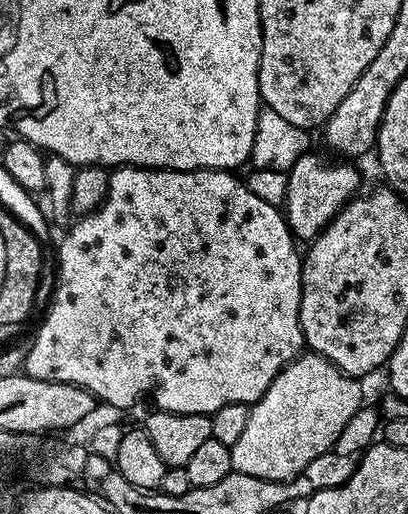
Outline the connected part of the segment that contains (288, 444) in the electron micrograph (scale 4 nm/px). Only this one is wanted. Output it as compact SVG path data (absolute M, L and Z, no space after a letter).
M298 355L271 381L260 401L250 406L244 432L231 449L233 470L273 482L300 476L315 457L334 450L343 427L363 406L357 383L321 355Z

